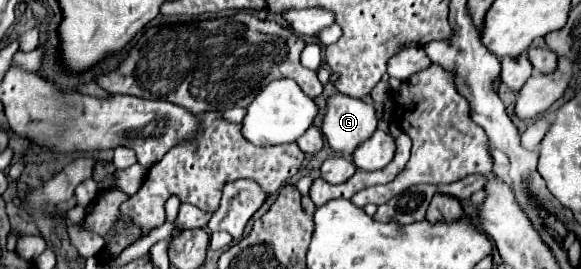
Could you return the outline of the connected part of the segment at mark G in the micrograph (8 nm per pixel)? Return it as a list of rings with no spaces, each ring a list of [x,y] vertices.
[[[334,95],[328,99],[322,133],[332,151],[350,157],[358,145],[368,141],[378,129],[378,117],[372,105],[348,95]]]

